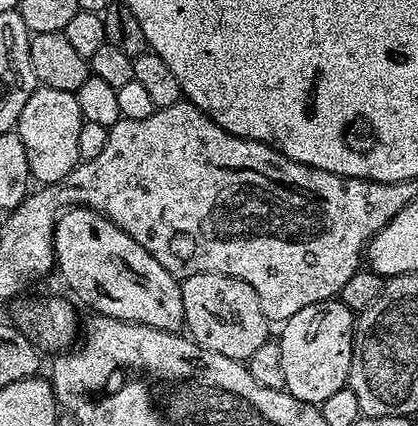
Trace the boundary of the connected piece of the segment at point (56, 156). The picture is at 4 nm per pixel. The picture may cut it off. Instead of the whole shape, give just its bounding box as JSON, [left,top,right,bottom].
[17,86,83,184]

